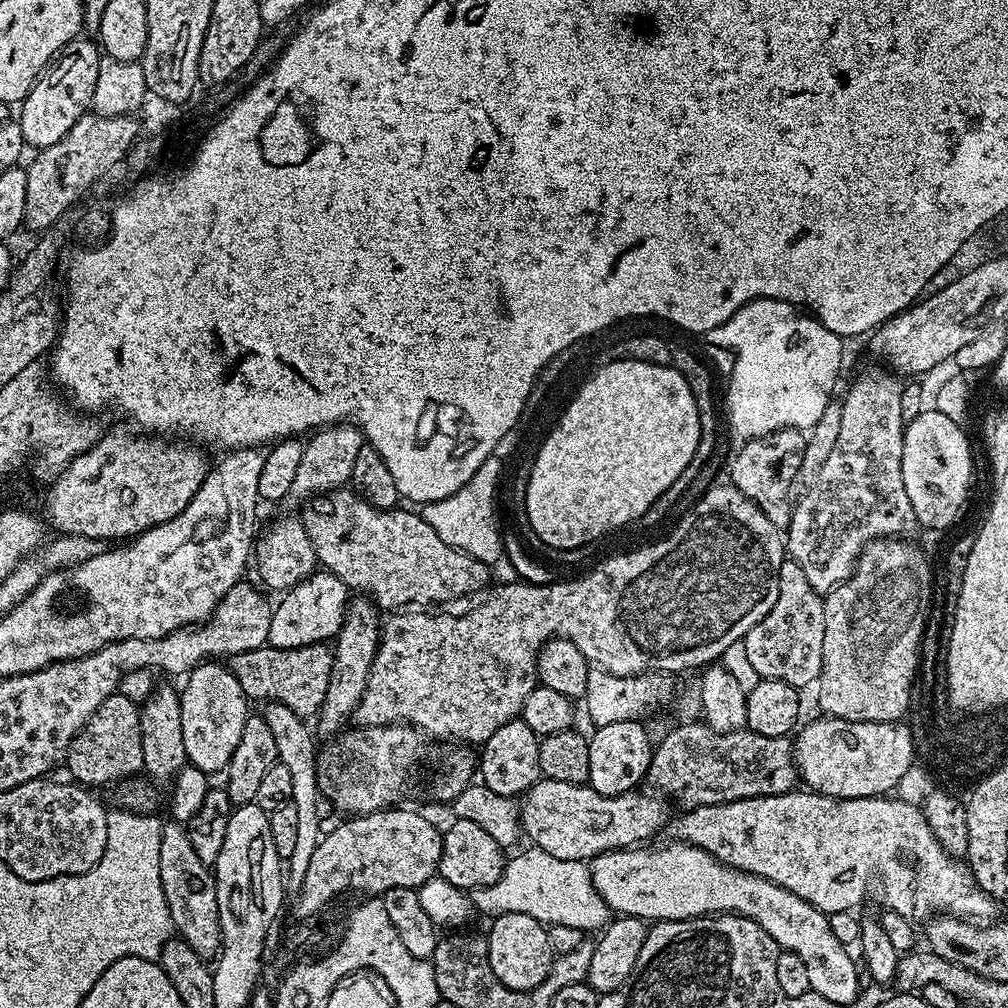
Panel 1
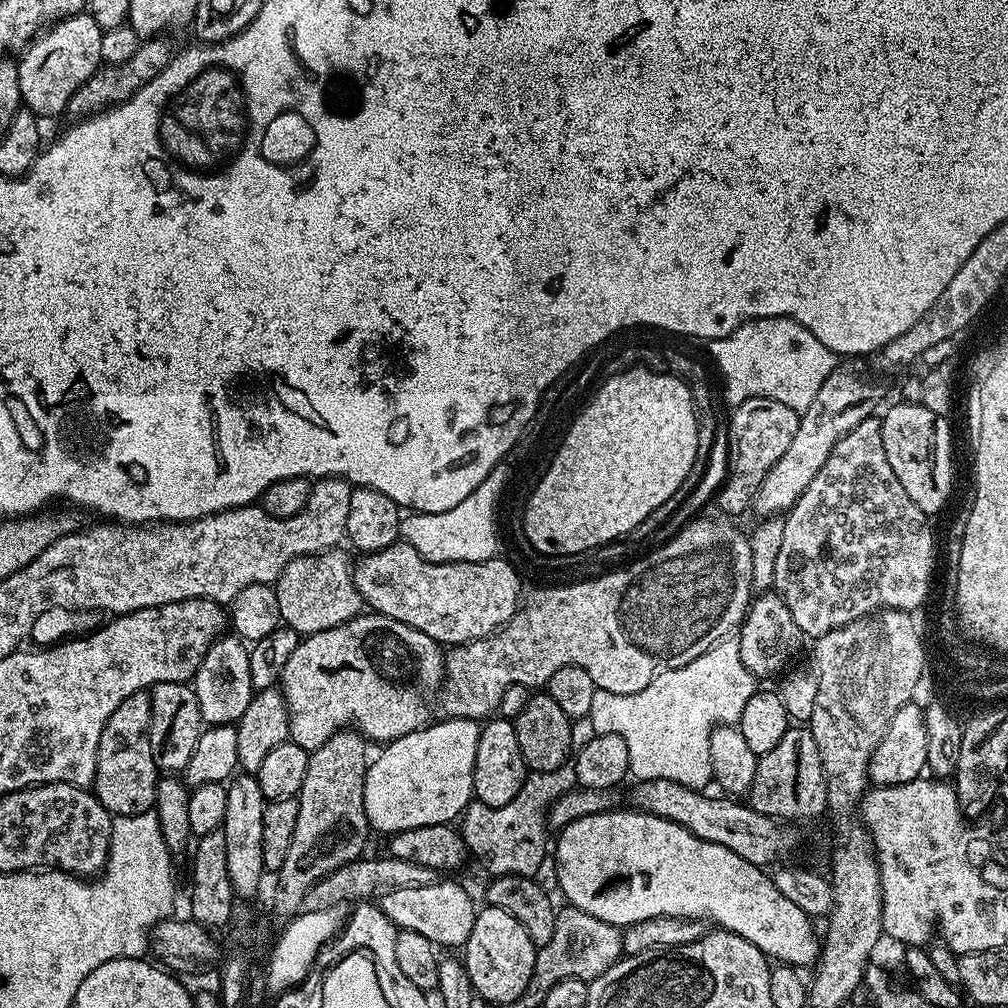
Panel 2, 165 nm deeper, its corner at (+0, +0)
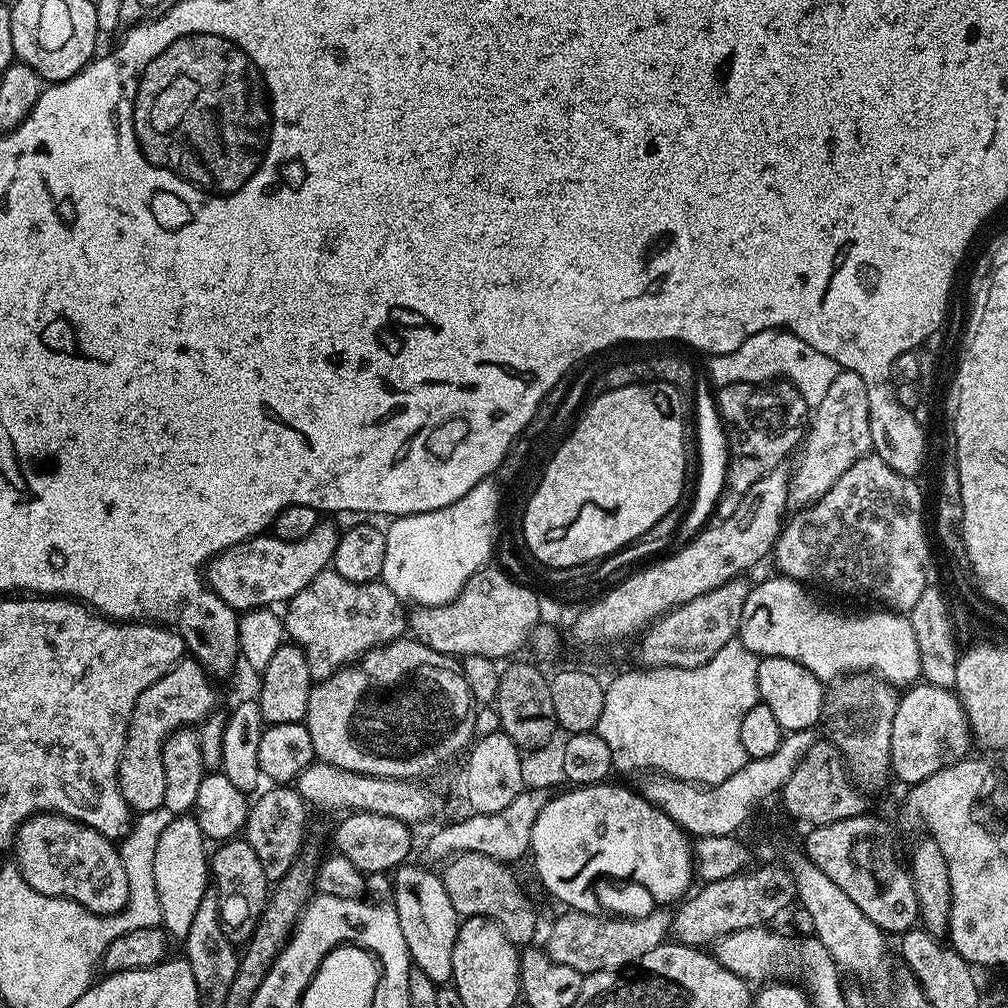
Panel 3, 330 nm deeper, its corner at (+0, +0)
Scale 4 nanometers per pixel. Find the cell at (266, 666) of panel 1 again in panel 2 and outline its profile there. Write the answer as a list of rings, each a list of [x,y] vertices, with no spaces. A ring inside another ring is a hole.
[[[371,610],[365,611],[352,620],[342,622],[330,630],[322,630],[303,637],[299,646],[294,650],[294,654],[290,654],[290,658],[286,658],[285,668],[280,672],[278,681],[278,687],[283,692],[284,701],[288,707],[288,734],[290,739],[311,754],[323,746],[335,732],[347,729],[349,725],[369,741],[389,742],[402,738],[403,735],[410,734],[411,731],[418,731],[419,728],[427,725],[433,719],[431,704],[434,704],[434,697],[439,693],[444,682],[444,658],[445,653],[442,651],[441,645],[437,644],[434,638],[430,638],[430,634],[422,634],[422,630],[414,630],[414,626],[406,626],[406,622],[398,622],[394,618],[383,616],[380,612]]]

